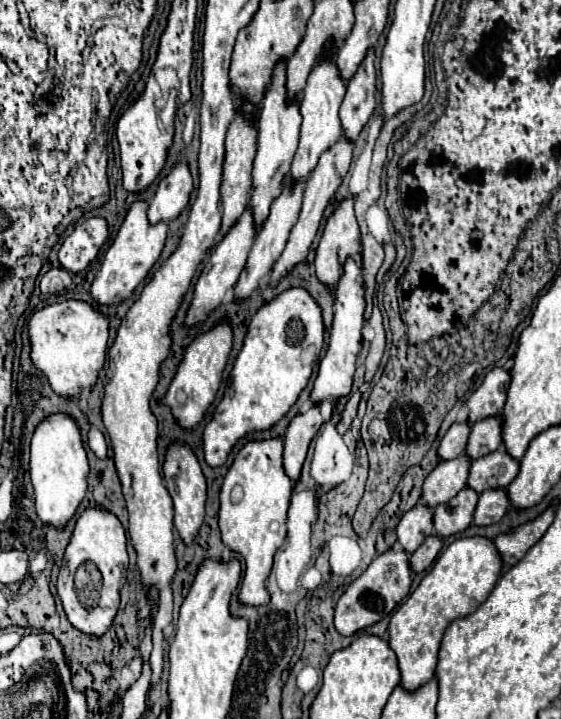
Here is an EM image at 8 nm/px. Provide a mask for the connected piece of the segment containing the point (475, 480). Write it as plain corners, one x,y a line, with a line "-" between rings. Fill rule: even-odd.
503,448
483,456
481,460
473,460
469,468
467,488
477,494
493,488
507,488
511,480
519,472
519,462
515,462

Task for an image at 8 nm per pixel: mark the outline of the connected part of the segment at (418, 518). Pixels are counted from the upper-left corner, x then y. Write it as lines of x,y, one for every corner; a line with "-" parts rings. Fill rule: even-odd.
421,500
403,514
399,526
397,526
397,542
407,554
413,554
421,542
433,534
433,510
427,508

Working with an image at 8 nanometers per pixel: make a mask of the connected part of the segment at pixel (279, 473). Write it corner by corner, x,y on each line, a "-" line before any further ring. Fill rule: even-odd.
269,438
269,440
251,440
247,442
239,454
235,456
223,486
221,486
221,510
219,510
219,528
221,528
221,536
223,542
239,552
245,558
245,578
243,578
243,586
241,586
241,594
239,600
243,604
251,604
251,606
261,606
269,602
267,590
265,590
265,578
271,572
271,564
273,564
273,556
275,552
281,548
285,536
287,536
287,510
289,510
289,500
291,500
291,492
293,492
293,480
287,476
285,468
283,468
283,438
-
239,484
243,488
243,498
239,502
231,500
231,490
233,486

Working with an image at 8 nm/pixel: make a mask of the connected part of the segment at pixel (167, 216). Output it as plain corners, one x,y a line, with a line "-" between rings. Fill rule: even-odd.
177,162
167,176
159,180
155,198
149,204
149,222
173,220
181,214
181,210
189,202
189,194
193,190
193,180
187,162

